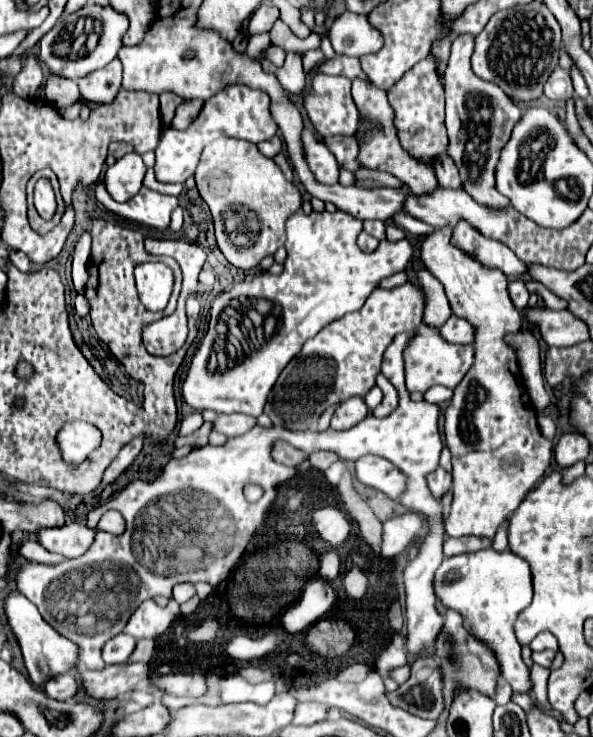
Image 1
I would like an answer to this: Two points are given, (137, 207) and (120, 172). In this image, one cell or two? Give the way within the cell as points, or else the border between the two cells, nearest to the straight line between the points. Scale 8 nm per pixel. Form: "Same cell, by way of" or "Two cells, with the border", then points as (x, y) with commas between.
Two cells, with the border (102, 178), (106, 183), (110, 196), (113, 196), (114, 200), (118, 202), (128, 202), (135, 195), (138, 195), (138, 192), (143, 187)

